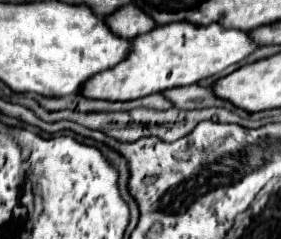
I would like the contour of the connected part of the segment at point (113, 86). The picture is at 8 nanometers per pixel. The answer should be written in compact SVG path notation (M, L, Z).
M172 22L156 26L150 34L140 34L130 40L130 54L110 70L94 74L80 96L94 100L136 100L148 94L164 92L176 86L196 84L202 78L220 74L230 64L244 60L258 46L242 30L226 30L218 24L194 26L190 22Z

